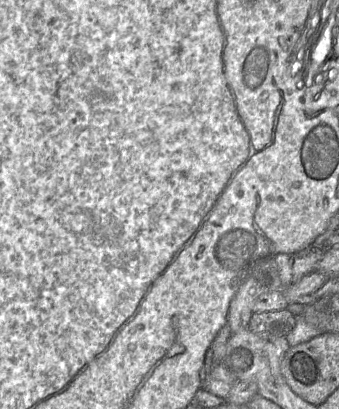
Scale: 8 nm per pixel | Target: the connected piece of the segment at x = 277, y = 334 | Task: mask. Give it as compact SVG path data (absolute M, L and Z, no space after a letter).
M287 309L253 313L248 329L264 340L287 337L295 327L296 318Z

